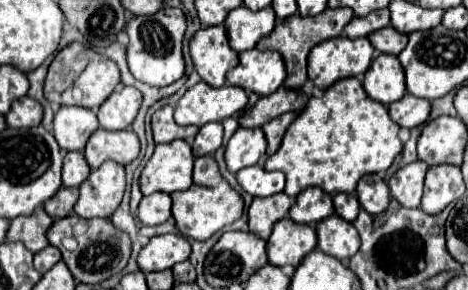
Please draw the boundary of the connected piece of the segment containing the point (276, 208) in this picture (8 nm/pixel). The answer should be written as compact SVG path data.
M285 193L271 195L265 199L255 197L249 207L249 231L261 239L269 239L273 225L279 219L287 217L293 203L295 199L291 199Z

